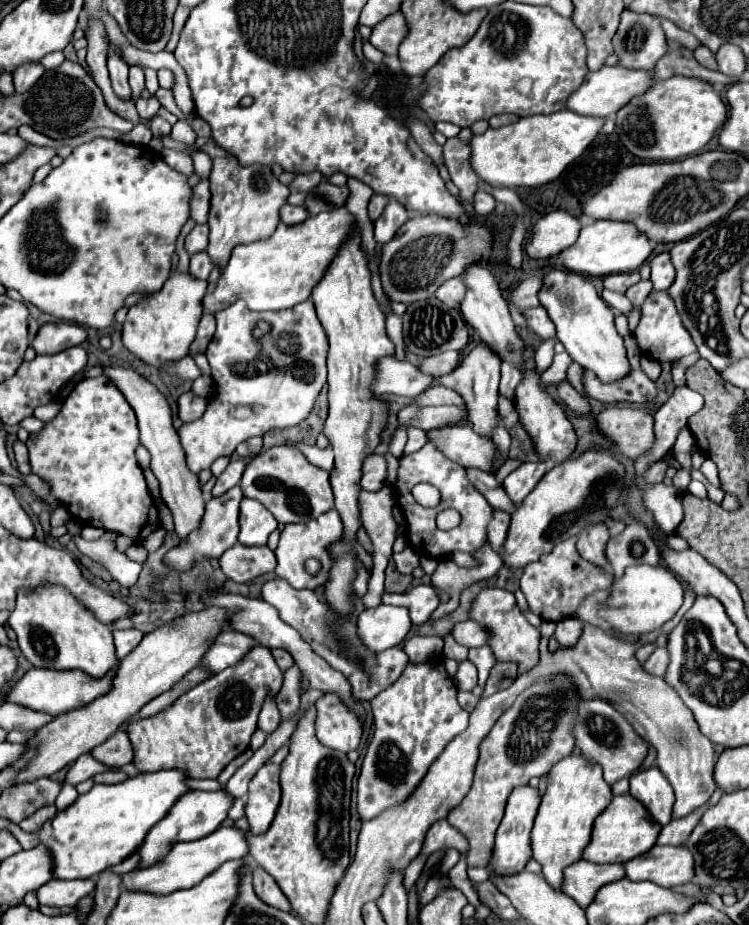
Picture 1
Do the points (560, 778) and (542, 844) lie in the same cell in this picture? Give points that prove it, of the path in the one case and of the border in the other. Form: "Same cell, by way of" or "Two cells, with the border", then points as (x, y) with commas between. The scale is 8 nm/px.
Same cell, by way of (567, 790), (557, 821)

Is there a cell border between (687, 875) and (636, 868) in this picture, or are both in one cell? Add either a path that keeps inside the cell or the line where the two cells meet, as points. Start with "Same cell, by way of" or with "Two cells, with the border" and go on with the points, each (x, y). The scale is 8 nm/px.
Same cell, by way of (669, 877), (659, 868)

